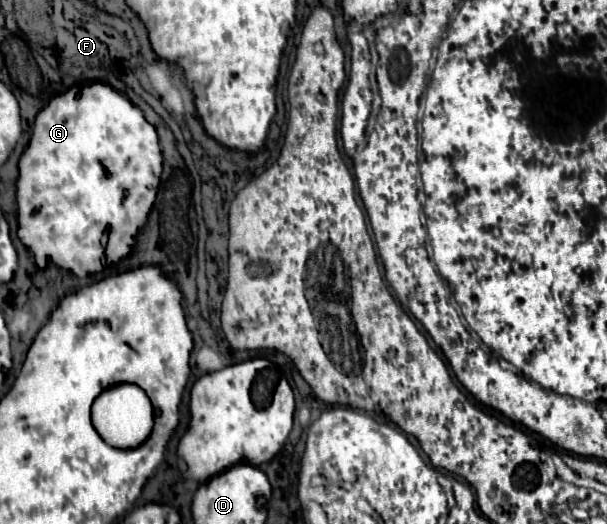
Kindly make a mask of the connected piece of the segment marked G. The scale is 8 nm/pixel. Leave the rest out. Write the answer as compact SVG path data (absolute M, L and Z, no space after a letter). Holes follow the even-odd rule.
M87 81L67 89L61 95L55 95L39 111L29 147L19 159L21 175L16 191L18 237L21 237L23 245L35 257L39 267L53 261L77 277L101 271L103 255L111 255L111 263L117 263L131 253L135 243L133 237L153 207L161 165L163 155L155 127L145 119L139 107L135 107L113 87L99 81ZM97 171L101 171L105 177L97 177ZM103 233L109 239L105 247L101 245Z

